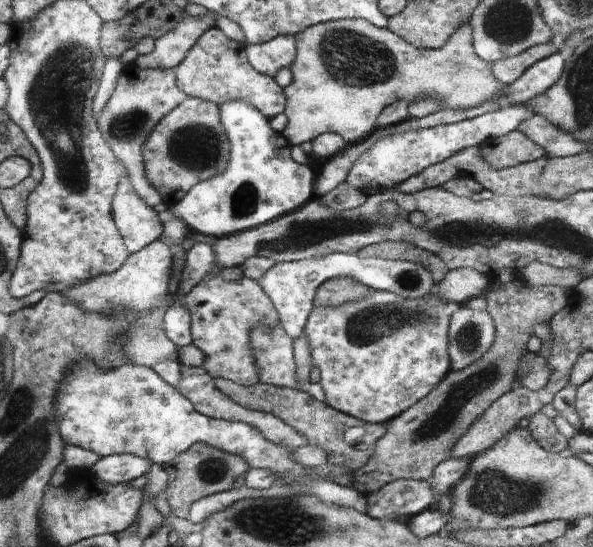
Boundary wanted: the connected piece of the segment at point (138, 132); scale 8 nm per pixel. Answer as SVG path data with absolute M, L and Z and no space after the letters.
M146 69L132 73L126 70L118 77L118 82L112 95L108 99L102 115L97 117L97 124L104 133L105 140L111 145L121 163L128 171L127 177L133 184L134 192L145 200L159 215L166 217L169 205L162 201L160 193L152 185L146 165L144 165L144 143L150 137L154 127L174 107L178 107L186 99L186 93L176 85L176 77L173 69Z

